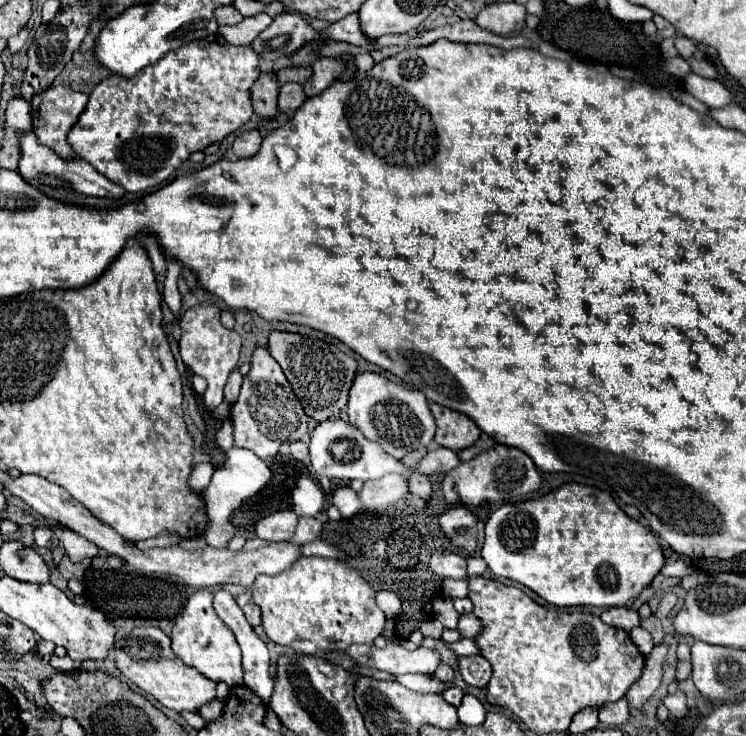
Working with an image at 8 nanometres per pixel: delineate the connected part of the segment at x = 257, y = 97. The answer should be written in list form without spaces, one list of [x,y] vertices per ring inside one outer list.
[[[264,72],[256,80],[252,88],[252,104],[254,112],[264,118],[276,118],[278,116],[278,106],[276,106],[276,96],[278,96],[278,78],[274,72]]]

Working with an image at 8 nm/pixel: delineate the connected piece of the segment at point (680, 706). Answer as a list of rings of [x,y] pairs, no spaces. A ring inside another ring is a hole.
[[[678,690],[676,694],[667,695],[663,699],[663,704],[668,708],[672,718],[684,718],[688,714],[688,706],[686,706],[686,696],[682,690]]]

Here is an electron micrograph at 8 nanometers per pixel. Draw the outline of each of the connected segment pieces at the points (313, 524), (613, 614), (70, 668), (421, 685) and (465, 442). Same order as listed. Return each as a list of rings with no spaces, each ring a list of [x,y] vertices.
[[[300,516],[298,518],[298,526],[296,526],[296,532],[294,536],[288,540],[292,544],[306,544],[306,542],[312,542],[320,536],[320,530],[322,530],[322,524],[316,520],[316,518],[306,518],[306,516]]]
[[[606,608],[600,618],[610,624],[610,626],[618,626],[622,630],[632,630],[634,626],[640,626],[640,616],[638,612],[634,610],[628,610],[628,608]]]
[[[52,656],[50,658],[50,664],[52,664],[52,668],[56,668],[58,672],[76,672],[76,670],[80,670],[80,664],[78,662],[74,662],[70,656]]]
[[[404,674],[404,676],[398,676],[396,682],[400,682],[402,686],[410,690],[418,690],[418,692],[440,692],[440,680],[436,680],[436,676]]]
[[[430,402],[430,410],[436,418],[436,436],[434,440],[450,450],[462,450],[472,446],[480,438],[480,428],[460,412],[444,408],[436,402]]]

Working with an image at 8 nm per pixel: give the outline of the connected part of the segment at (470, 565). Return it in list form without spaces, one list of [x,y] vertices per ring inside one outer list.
[[[482,557],[467,559],[468,576],[481,575],[487,570],[487,565]]]

